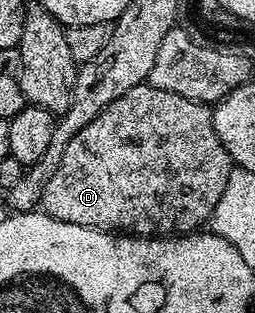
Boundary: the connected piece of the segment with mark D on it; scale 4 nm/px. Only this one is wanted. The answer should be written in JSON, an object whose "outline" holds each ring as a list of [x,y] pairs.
{"outline":[[[143,83],[104,107],[71,139],[56,175],[44,188],[40,209],[64,223],[105,229],[119,235],[185,235],[201,230],[213,217],[216,203],[220,203],[220,195],[228,187],[231,168],[228,151],[224,151],[220,135],[216,135],[211,106]]]}

